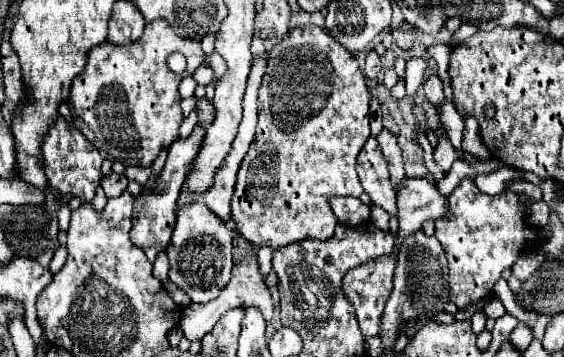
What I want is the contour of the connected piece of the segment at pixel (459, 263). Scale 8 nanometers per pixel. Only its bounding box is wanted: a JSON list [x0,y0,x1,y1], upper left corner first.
[436,185,538,309]

